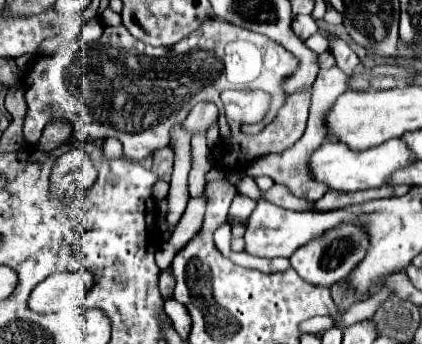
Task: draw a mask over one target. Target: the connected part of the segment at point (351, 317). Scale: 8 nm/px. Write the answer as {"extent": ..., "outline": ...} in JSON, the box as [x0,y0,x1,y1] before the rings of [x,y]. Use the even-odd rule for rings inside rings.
{"extent":[341,287,391,327],"outline":[[[383,287],[383,289],[379,291],[379,295],[375,295],[375,297],[367,299],[367,301],[355,303],[353,307],[349,307],[349,309],[343,313],[341,323],[343,323],[345,327],[349,327],[349,325],[353,325],[353,323],[359,323],[359,321],[369,319],[369,317],[375,313],[375,309],[379,307],[379,303],[387,299],[387,295],[389,295],[389,293],[391,293],[391,291],[389,291],[387,287]]]}

